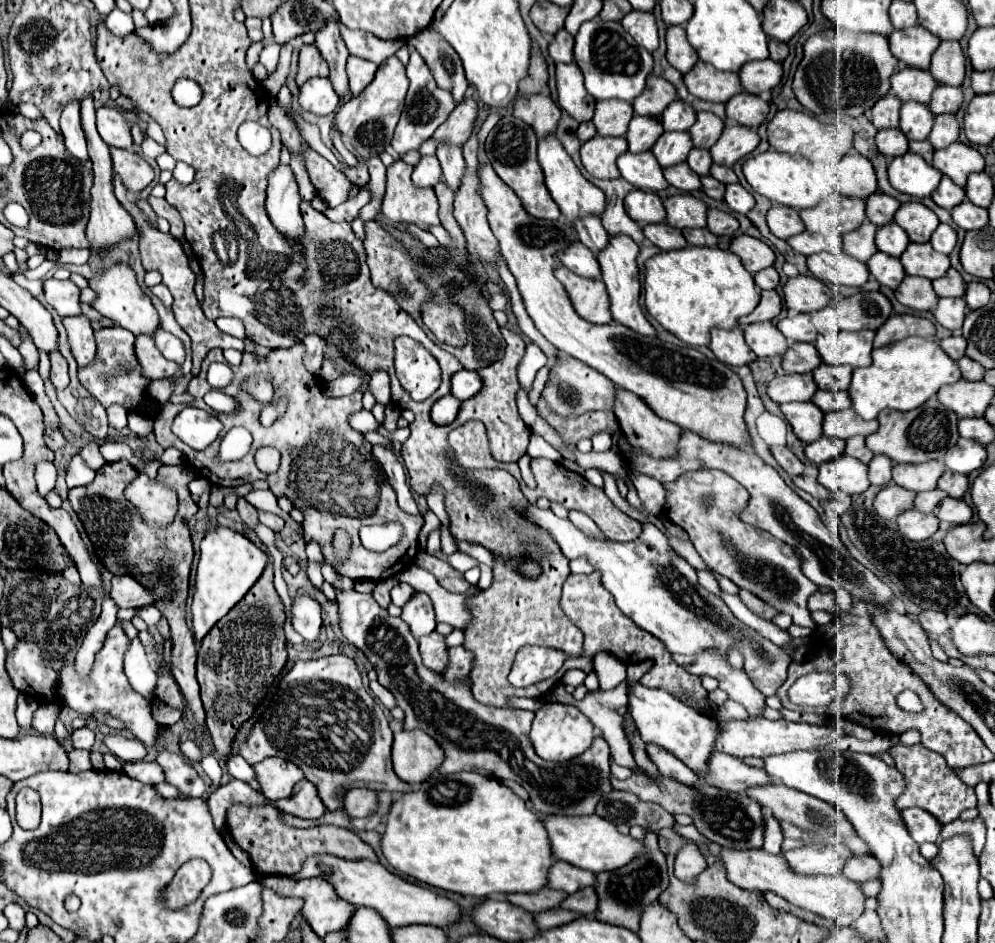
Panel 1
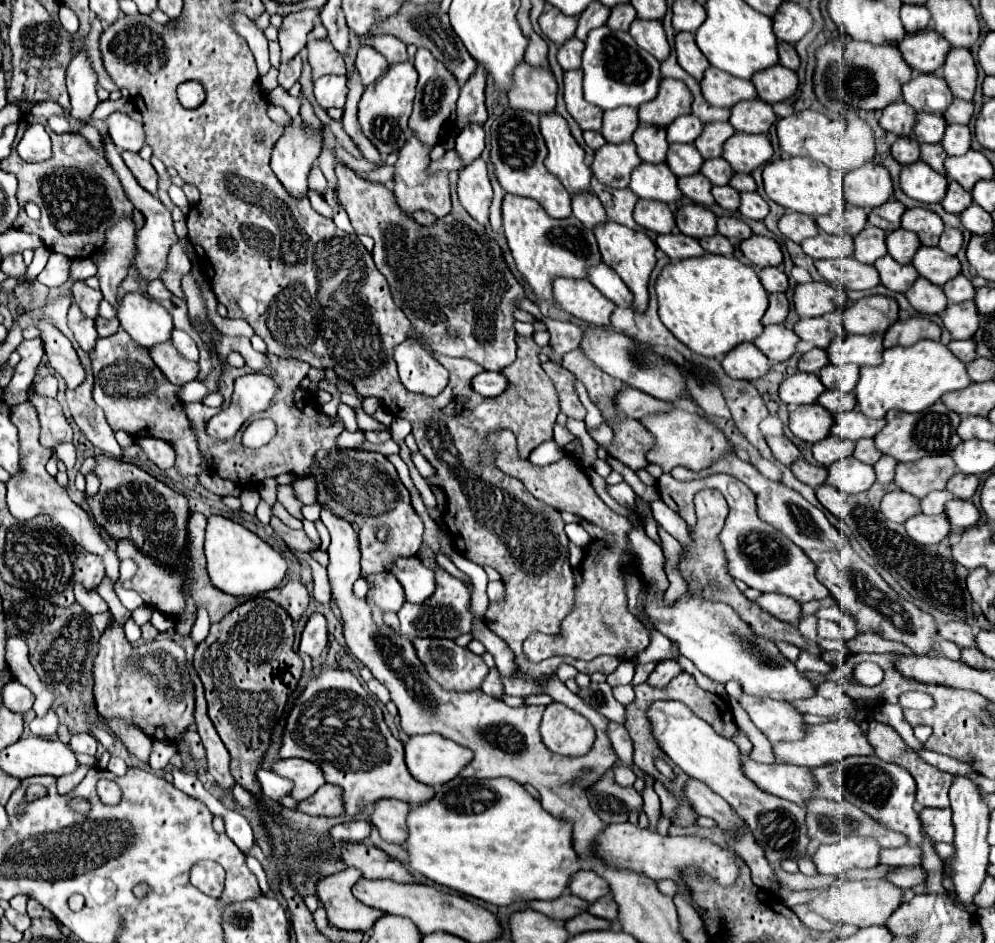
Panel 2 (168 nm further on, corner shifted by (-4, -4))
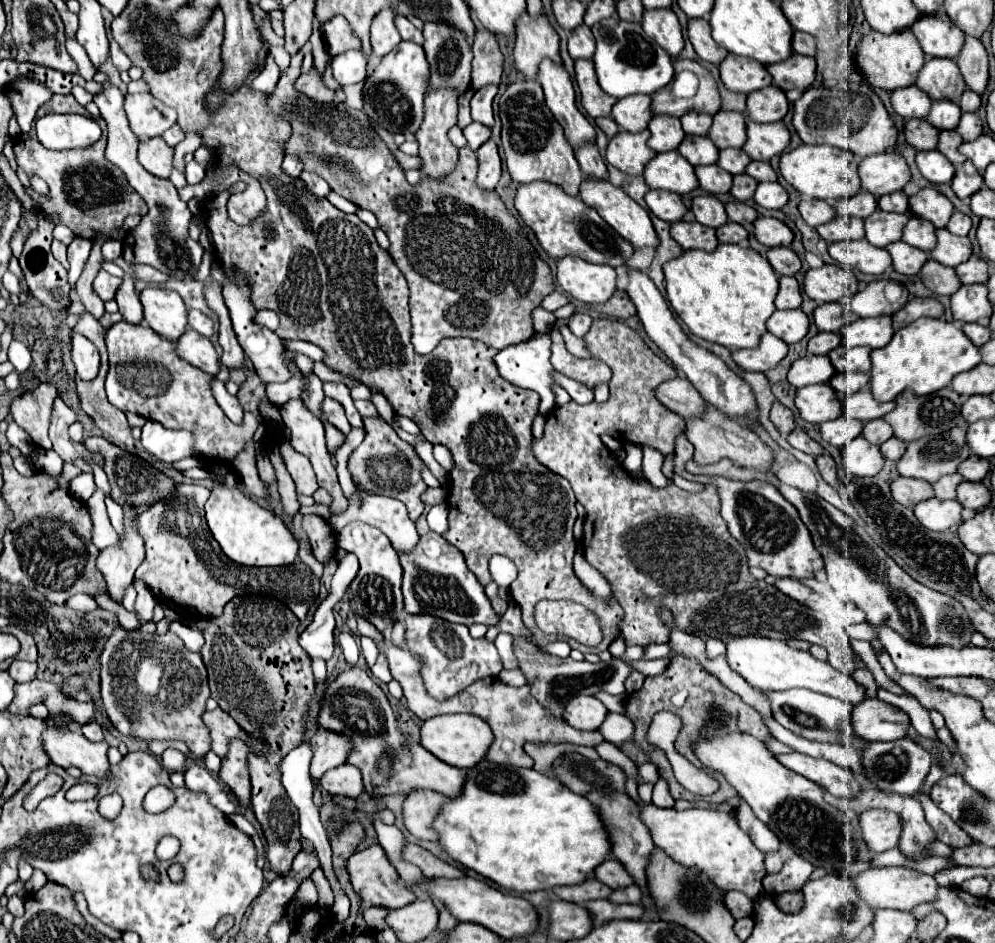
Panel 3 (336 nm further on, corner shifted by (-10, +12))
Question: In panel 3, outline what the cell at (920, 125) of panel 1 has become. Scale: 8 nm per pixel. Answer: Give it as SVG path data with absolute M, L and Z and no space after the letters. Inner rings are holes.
M936 100L932 104L932 110L928 114L928 122L938 128L938 130L952 130L958 126L962 118L962 110L958 108L956 102L950 102L950 100Z

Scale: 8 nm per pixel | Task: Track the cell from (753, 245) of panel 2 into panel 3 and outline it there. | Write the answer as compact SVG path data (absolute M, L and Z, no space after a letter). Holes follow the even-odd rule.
M758 218L754 222L754 236L758 238L758 242L766 244L768 248L774 248L774 246L790 246L794 234L792 230L776 220L776 218Z

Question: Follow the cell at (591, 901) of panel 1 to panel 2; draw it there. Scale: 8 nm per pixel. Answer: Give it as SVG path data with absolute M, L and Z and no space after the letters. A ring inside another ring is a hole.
M608 894L608 896L602 896L600 900L592 902L592 904L588 906L588 912L594 914L594 916L598 916L598 918L614 920L614 918L618 916L618 904L614 902L612 894Z

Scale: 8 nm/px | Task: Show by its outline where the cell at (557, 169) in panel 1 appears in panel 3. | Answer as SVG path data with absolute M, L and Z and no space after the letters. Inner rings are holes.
M542 60L538 74L540 74L540 84L544 88L546 104L552 110L554 118L562 124L564 134L572 144L572 148L576 150L584 142L594 142L594 128L586 120L586 116L576 108L574 84L564 64Z

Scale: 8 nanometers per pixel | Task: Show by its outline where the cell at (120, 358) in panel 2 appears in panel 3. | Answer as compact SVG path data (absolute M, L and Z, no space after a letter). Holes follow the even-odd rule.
M118 322L114 324L108 332L106 332L106 346L108 346L108 356L110 356L110 370L108 370L108 378L106 378L106 394L108 400L120 408L122 412L136 412L148 420L156 420L160 424L164 424L166 428L174 428L174 430L188 430L196 436L196 446L194 446L194 456L204 456L204 458L212 458L212 460L234 460L238 452L244 450L246 442L252 438L252 434L256 432L258 424L262 422L258 412L246 414L242 424L234 424L224 412L222 408L216 404L214 396L212 396L212 376L194 368L192 364L188 364L186 360L182 360L176 354L174 342L170 340L162 340L162 336L158 336L152 328L148 328L146 324L128 324L128 322Z

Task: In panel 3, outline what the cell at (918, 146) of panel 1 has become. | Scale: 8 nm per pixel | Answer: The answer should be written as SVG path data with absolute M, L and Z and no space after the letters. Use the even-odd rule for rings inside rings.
M946 130L946 132L940 132L940 142L938 142L938 150L954 164L954 166L960 166L966 162L966 156L962 156L958 152L958 146L962 144L962 136L958 136L956 130Z

